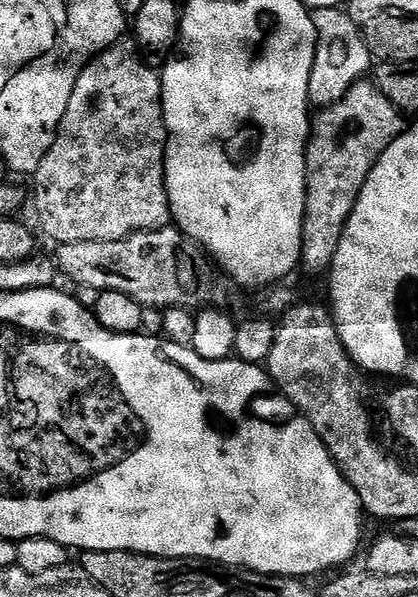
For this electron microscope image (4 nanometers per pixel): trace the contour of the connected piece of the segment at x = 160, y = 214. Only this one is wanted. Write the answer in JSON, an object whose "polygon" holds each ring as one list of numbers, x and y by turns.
{"polygon":[[122,44,113,45,103,53,98,53,83,68,77,83,73,87,73,95,69,95,69,107,59,124,53,143,41,163,36,167,35,180,35,213,39,216,39,225,55,240,55,243,77,243,78,241,120,241,134,233,152,233,155,229,166,229,172,224,169,195,165,183,165,142,167,129,163,126,163,82,160,74,155,73,150,64,134,48,123,49]]}

